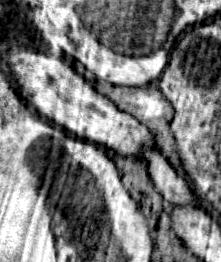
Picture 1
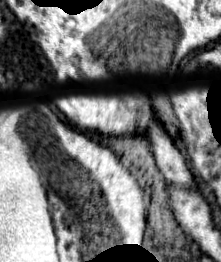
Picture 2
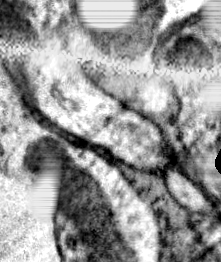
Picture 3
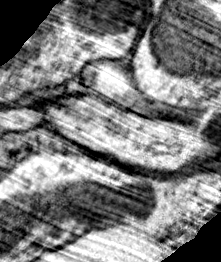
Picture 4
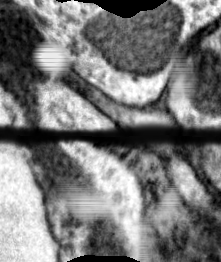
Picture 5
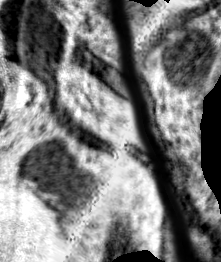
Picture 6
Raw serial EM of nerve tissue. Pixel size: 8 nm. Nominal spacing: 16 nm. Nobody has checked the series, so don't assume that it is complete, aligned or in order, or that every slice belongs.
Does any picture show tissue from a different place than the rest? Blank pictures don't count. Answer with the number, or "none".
none

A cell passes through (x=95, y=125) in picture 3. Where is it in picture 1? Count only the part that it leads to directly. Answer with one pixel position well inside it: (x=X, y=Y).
(x=62, y=94)

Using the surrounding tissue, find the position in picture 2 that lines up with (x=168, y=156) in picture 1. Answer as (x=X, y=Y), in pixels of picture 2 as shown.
(x=165, y=124)

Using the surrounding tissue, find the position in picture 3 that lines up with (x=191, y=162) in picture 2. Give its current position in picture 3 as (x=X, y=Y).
(x=201, y=185)

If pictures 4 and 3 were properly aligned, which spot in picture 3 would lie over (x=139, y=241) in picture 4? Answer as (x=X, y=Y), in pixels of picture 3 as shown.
(x=10, y=185)

